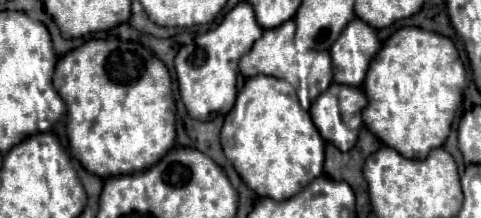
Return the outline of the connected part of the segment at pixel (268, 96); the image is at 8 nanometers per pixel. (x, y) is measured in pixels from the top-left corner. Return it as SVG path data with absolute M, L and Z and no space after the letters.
M253 76L237 94L237 102L225 116L221 146L243 182L259 196L285 200L295 196L309 180L323 174L325 140L299 106L295 88L273 76Z

